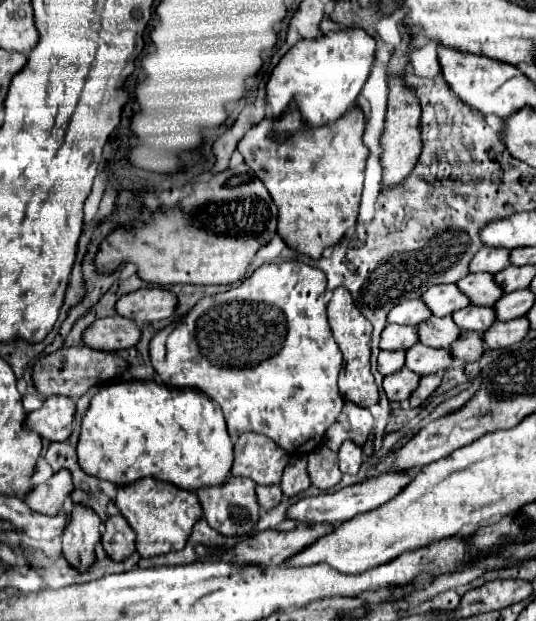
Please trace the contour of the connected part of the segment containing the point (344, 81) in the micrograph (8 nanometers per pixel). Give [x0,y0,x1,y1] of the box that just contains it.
[266,30,376,128]

